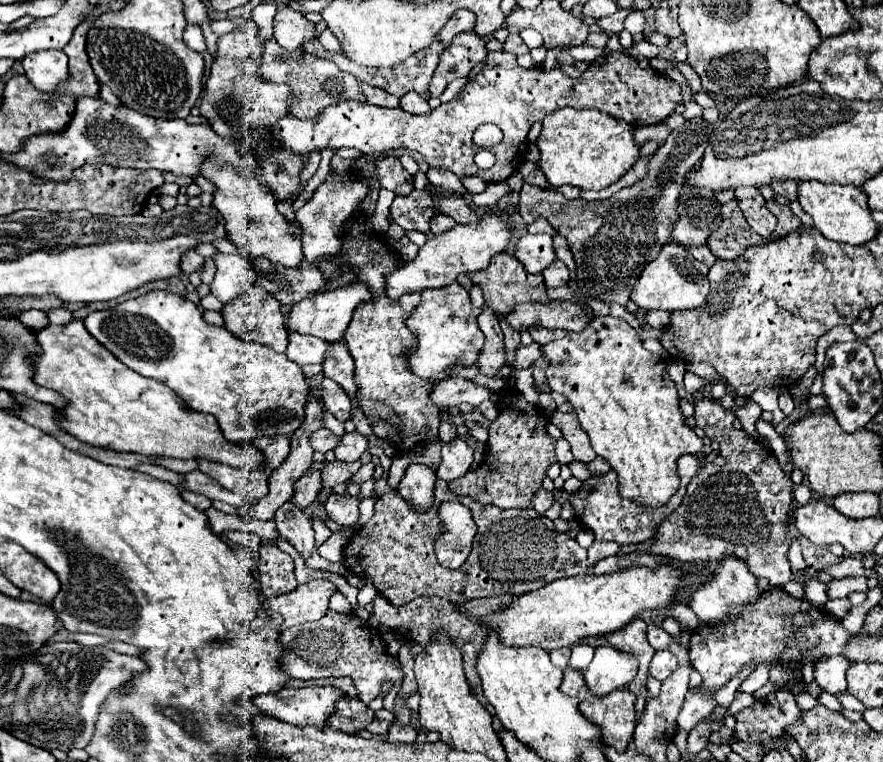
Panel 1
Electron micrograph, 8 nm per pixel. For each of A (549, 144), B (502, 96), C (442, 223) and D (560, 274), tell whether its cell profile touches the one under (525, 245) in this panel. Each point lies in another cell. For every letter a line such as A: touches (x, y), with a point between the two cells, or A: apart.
A: apart
B: apart
C: apart
D: touches (547, 265)

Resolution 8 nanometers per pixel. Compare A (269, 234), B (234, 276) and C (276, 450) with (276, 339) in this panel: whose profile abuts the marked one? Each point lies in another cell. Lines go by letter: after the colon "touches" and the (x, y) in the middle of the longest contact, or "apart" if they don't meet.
A: apart
B: touches (241, 296)
C: apart

